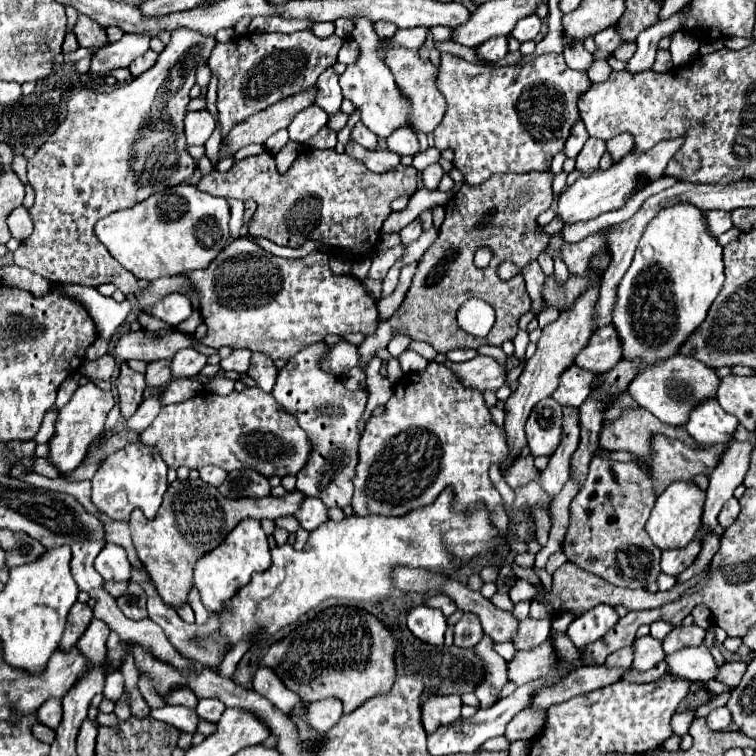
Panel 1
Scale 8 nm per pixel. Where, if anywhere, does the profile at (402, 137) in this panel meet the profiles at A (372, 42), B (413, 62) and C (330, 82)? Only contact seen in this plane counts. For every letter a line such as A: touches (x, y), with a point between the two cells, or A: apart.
A: touches (395, 129)
B: touches (412, 129)
C: apart

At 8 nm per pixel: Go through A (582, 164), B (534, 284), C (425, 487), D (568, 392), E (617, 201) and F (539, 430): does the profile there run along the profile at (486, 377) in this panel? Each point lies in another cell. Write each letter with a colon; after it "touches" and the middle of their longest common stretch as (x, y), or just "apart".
A: apart
B: apart
C: touches (460, 378)
D: apart
E: apart
F: apart

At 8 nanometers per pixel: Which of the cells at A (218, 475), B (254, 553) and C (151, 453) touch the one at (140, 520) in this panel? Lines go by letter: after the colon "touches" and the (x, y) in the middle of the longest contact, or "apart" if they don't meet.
A: touches (207, 482)
B: touches (219, 544)
C: touches (143, 511)

